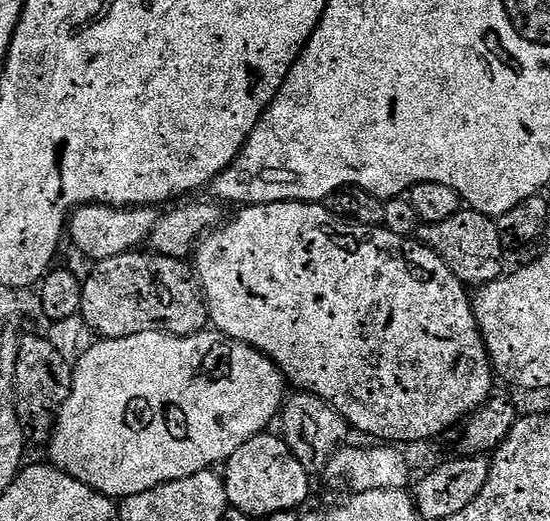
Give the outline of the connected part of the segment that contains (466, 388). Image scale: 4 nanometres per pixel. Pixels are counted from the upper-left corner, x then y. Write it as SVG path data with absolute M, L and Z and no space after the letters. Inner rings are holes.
M271 202L265 206L246 206L233 222L225 221L219 228L213 229L194 251L194 273L204 292L209 323L219 333L245 342L266 355L285 379L291 385L292 382L296 385L297 391L317 394L322 401L329 402L353 431L361 430L372 437L369 439L384 444L424 442L427 438L436 438L455 422L463 423L469 415L479 411L493 393L494 367L484 346L484 337L476 325L476 313L472 311L470 294L467 294L469 291L458 280L458 276L446 268L444 261L420 241L394 236L394 232L385 230L383 225L358 226L351 221L341 220L326 207L314 202ZM426 304L444 304L446 310L426 310Z

